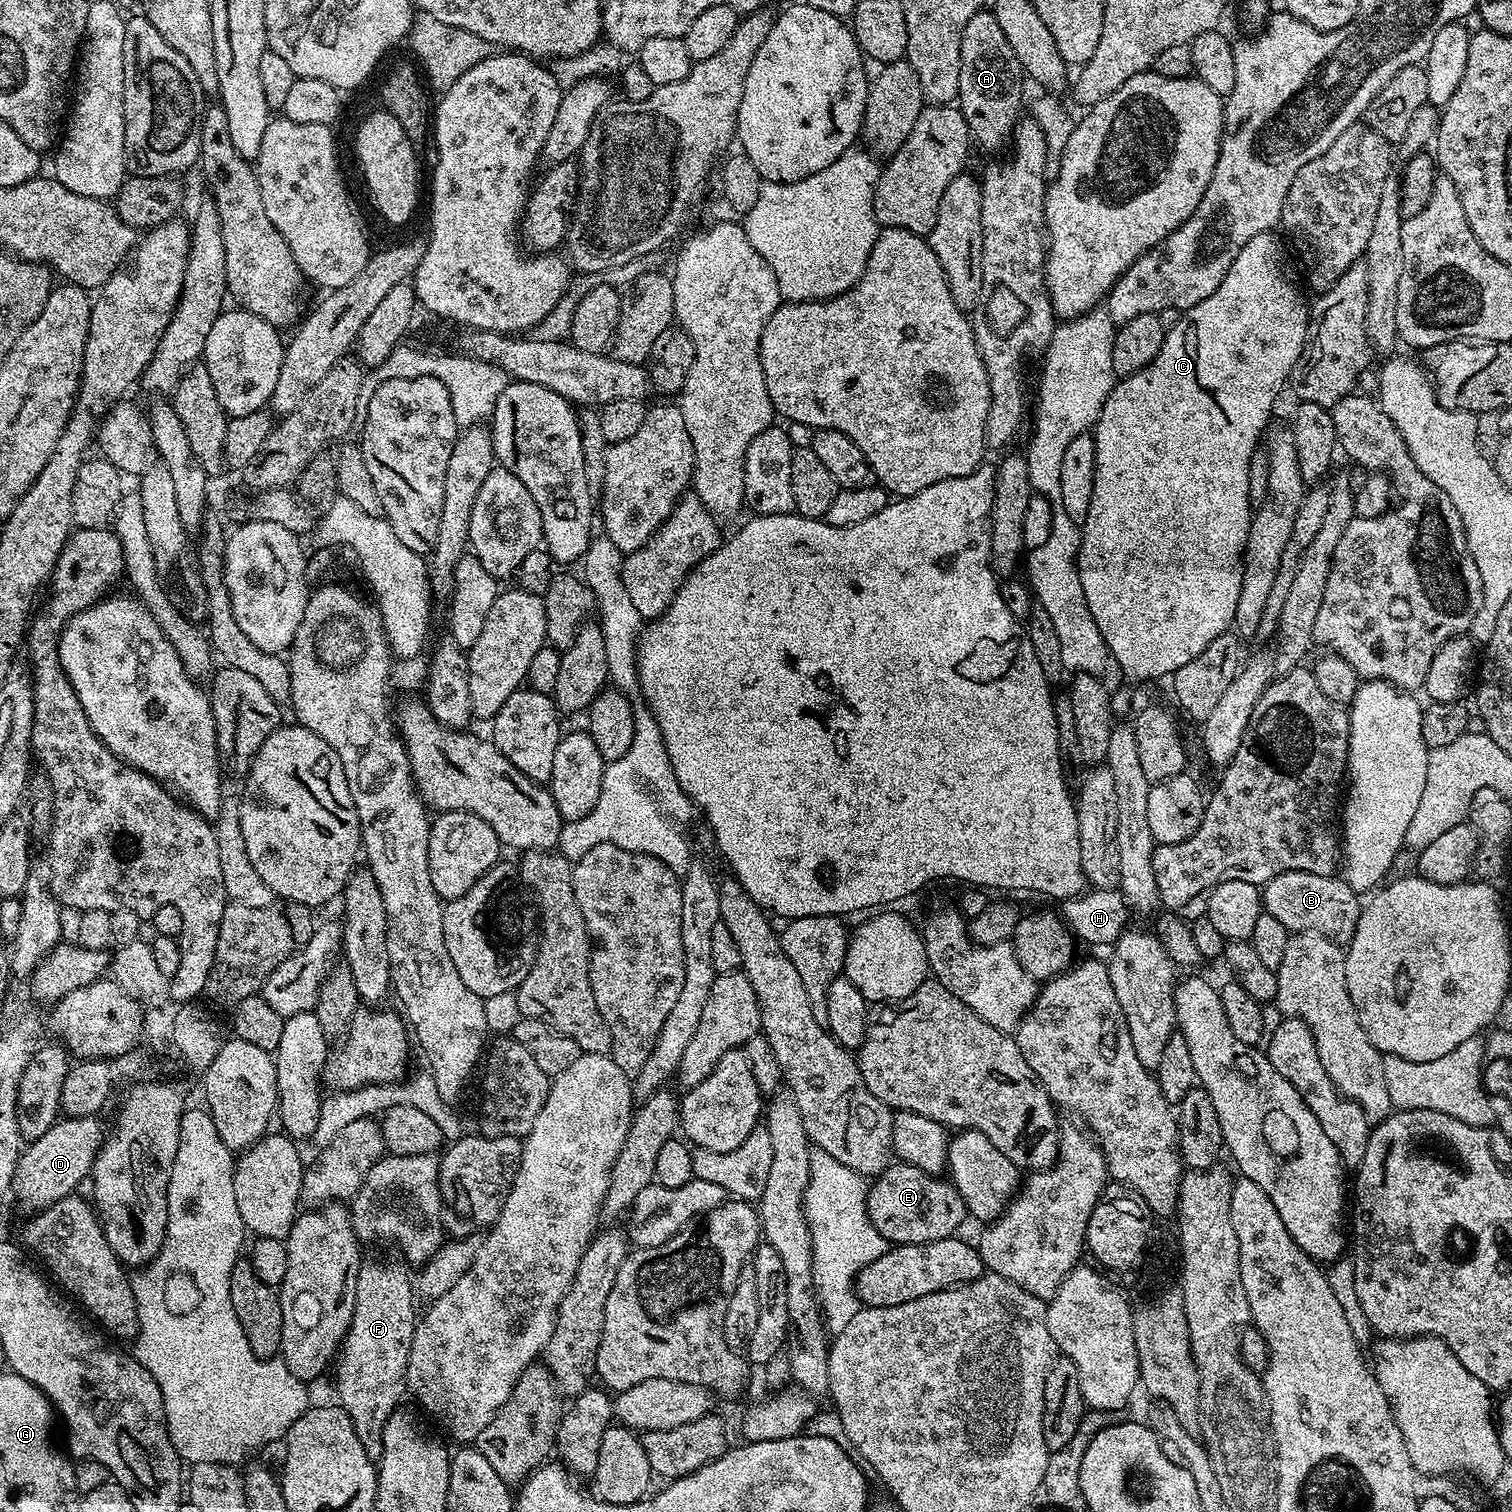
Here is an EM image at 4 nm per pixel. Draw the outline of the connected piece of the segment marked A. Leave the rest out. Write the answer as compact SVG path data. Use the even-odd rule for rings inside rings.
M991 10L976 12L974 18L966 22L966 30L962 30L958 107L966 118L973 141L986 151L996 152L1011 141L1012 129L1022 116L1020 103L1024 100L1024 84L1024 68L1010 42L1006 42L1006 34L1002 34L998 18L994 18Z

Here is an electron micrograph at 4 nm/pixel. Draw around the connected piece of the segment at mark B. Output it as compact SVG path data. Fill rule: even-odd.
M1306 870L1280 872L1263 885L1264 911L1274 914L1290 934L1317 932L1344 946L1352 939L1362 911L1362 900L1339 875L1323 876Z

